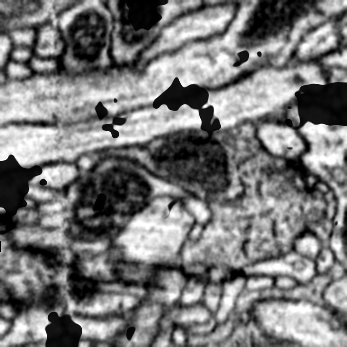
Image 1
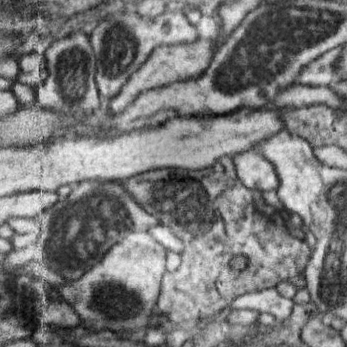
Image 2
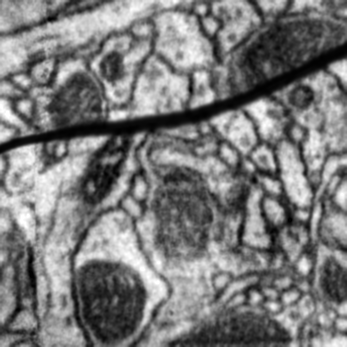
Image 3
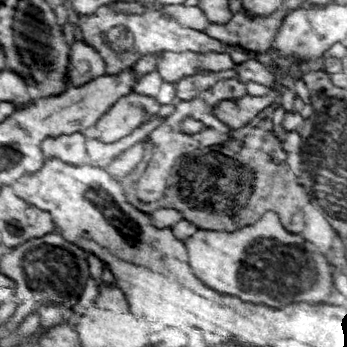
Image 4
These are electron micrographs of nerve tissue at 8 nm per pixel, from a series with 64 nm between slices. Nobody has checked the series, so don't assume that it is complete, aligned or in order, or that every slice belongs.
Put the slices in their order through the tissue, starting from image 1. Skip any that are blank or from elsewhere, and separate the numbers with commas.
1, 2, 3, 4

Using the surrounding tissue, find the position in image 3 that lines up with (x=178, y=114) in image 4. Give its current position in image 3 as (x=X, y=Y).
(x=240, y=170)

